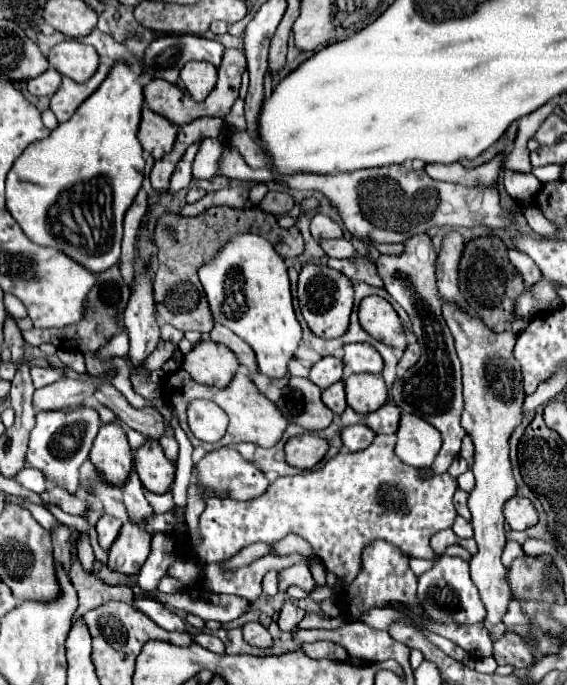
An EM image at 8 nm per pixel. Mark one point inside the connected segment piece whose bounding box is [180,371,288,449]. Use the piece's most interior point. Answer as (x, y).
(253, 418)

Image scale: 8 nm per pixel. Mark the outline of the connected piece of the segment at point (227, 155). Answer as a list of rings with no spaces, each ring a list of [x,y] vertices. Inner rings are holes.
[[[226,149],[222,159],[220,159],[220,175],[228,177],[228,179],[240,179],[240,181],[248,181],[248,183],[270,183],[275,181],[270,171],[254,171],[252,167],[246,165],[244,157],[236,151],[236,149]]]

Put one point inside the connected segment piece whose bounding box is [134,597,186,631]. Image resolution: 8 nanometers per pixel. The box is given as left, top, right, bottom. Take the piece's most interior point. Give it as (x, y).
(161, 614)

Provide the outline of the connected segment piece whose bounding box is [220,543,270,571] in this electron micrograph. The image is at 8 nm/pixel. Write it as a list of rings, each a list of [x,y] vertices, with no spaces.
[[[254,543],[254,545],[244,547],[240,553],[236,553],[234,557],[230,557],[228,561],[222,561],[220,567],[226,569],[226,571],[238,569],[238,567],[246,567],[246,565],[250,565],[252,561],[256,561],[256,559],[268,555],[268,553],[270,553],[270,545],[266,545],[266,543]]]

